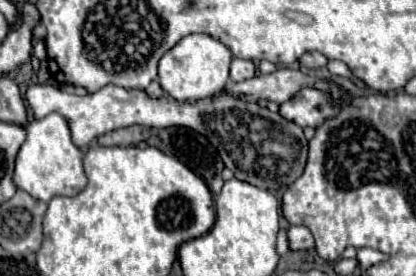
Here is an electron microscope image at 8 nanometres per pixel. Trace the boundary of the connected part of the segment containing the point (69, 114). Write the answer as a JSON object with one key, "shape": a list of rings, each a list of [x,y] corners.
{"shape":[[[30,83],[24,99],[34,119],[42,119],[52,111],[60,113],[70,125],[72,143],[80,149],[84,149],[92,139],[128,125],[190,127],[208,137],[208,141],[218,149],[224,165],[234,173],[236,179],[274,193],[282,187],[288,187],[302,175],[308,157],[308,141],[298,125],[282,119],[278,113],[258,107],[256,103],[230,99],[230,95],[216,95],[196,103],[180,103],[168,95],[156,101],[148,99],[144,91],[126,91],[122,87],[106,85],[92,95],[78,97],[72,85],[61,84],[56,87],[50,83]]]}

